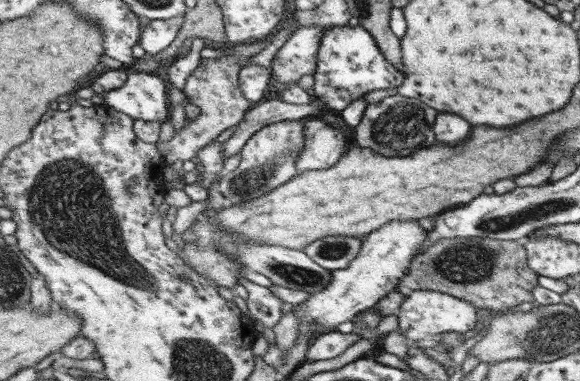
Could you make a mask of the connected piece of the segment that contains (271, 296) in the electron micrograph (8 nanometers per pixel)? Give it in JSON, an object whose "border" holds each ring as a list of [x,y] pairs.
{"border":[[[240,276],[238,284],[248,290],[247,310],[266,327],[276,326],[282,318],[283,300],[278,298],[270,287],[260,286]]]}

